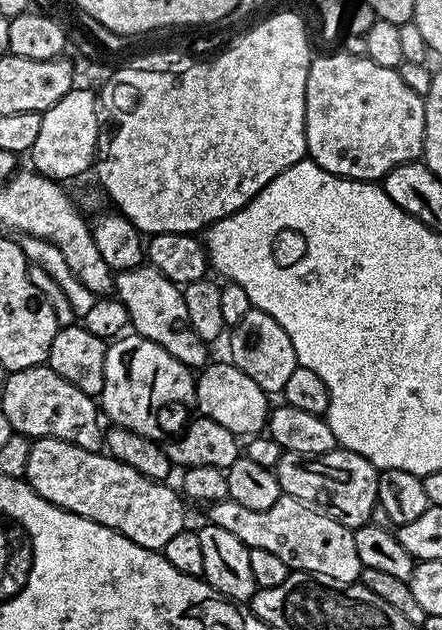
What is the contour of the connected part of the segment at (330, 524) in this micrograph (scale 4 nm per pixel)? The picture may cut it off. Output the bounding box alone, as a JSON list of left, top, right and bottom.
[208,495,363,585]

